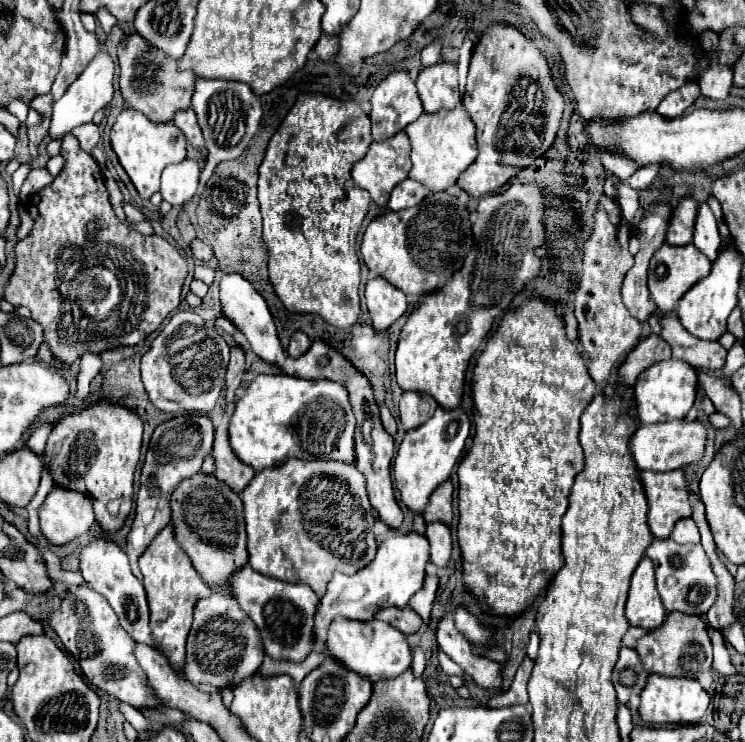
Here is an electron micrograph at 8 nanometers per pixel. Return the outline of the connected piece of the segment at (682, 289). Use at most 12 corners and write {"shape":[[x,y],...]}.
{"shape":[[661,246],[649,292],[661,312],[705,278],[711,262],[691,246]]}

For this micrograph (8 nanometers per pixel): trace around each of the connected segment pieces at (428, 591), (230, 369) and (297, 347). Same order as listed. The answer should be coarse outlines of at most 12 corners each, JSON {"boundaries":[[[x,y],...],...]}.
{"boundaries":[[[427,576],[409,606],[427,626],[435,602],[439,578]],[[231,348],[227,366],[227,402],[235,400],[247,364],[243,348]],[[303,332],[291,336],[287,354],[299,358],[309,350],[311,338]]]}

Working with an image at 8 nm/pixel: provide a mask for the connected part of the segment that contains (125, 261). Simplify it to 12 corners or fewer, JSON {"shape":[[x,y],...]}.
{"shape":[[65,134],[5,300],[51,352],[135,346],[189,268]]}

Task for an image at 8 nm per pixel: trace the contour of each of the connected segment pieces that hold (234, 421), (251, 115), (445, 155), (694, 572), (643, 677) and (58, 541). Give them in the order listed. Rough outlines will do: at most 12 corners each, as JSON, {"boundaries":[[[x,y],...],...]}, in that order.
{"boundaries":[[[257,376],[229,420],[255,472],[353,464],[355,418],[329,380]],[[197,78],[207,164],[243,154],[261,102],[243,82]],[[459,104],[405,128],[409,178],[443,192],[477,158]],[[653,540],[667,612],[705,616],[717,578],[701,544]],[[623,646],[613,668],[619,704],[647,682],[637,652]],[[55,486],[39,508],[41,534],[53,546],[87,534],[89,498]]]}

